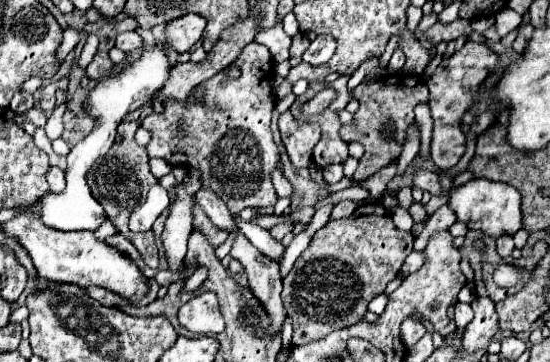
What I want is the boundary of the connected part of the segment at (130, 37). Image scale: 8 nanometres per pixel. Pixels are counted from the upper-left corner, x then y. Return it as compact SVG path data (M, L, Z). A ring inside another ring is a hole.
M126 31L126 33L118 33L116 35L116 47L122 51L132 51L132 49L140 49L142 47L142 37L136 31Z

